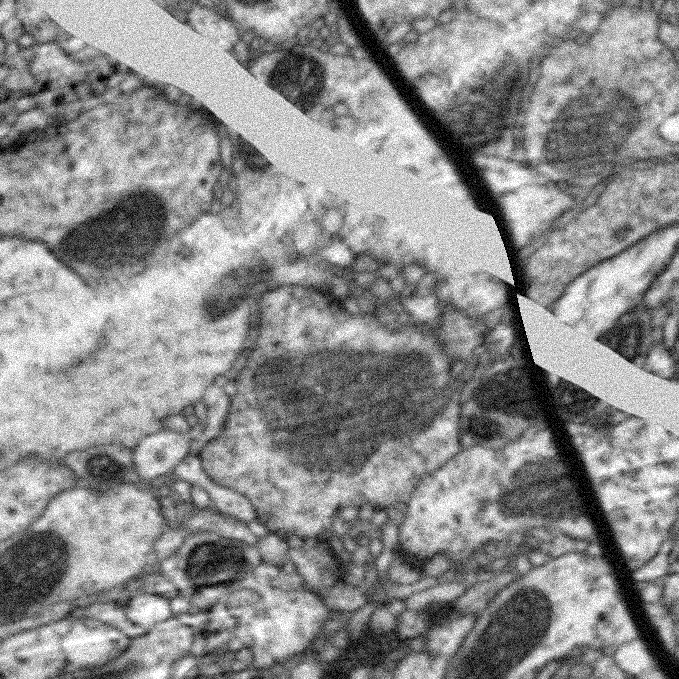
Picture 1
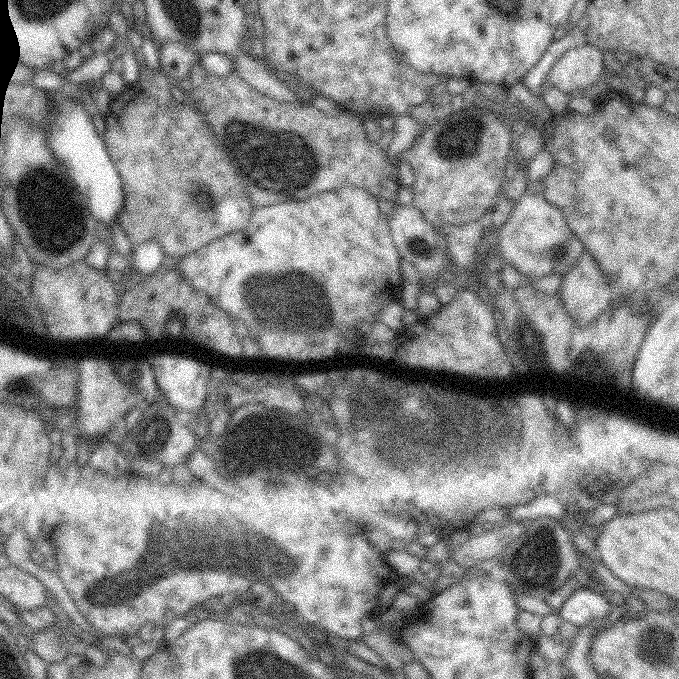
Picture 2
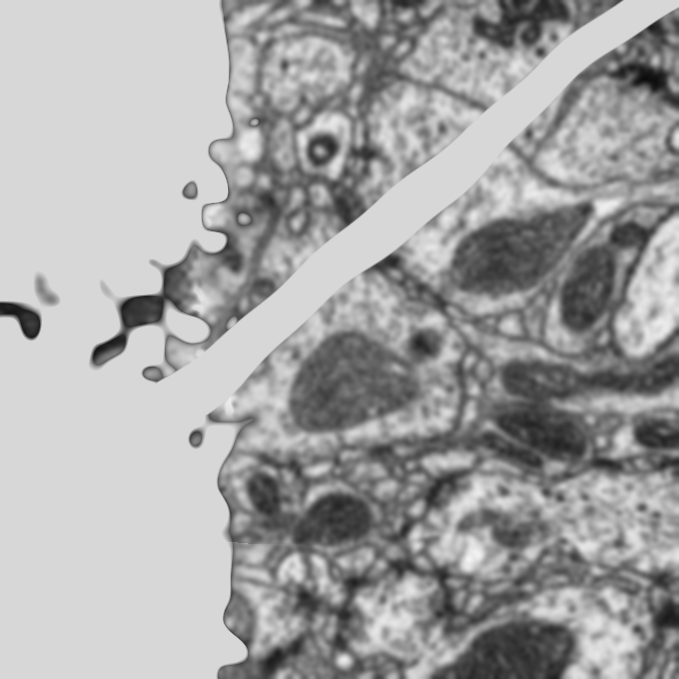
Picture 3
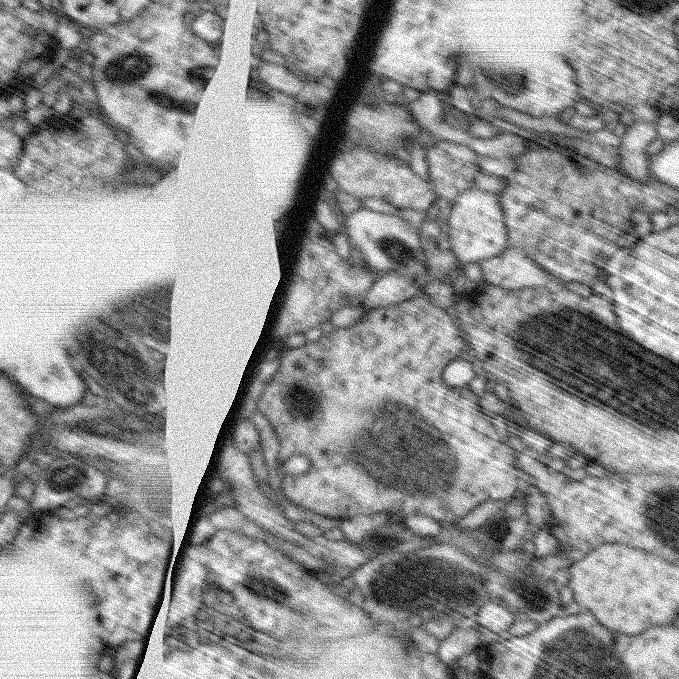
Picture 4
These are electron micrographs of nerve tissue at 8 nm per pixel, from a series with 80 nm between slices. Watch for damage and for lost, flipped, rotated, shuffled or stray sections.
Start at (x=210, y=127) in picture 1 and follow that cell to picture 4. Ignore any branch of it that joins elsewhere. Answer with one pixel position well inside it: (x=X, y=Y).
(x=566, y=205)

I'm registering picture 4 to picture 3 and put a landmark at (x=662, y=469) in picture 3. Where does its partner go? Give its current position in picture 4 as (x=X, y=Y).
(x=63, y=512)

